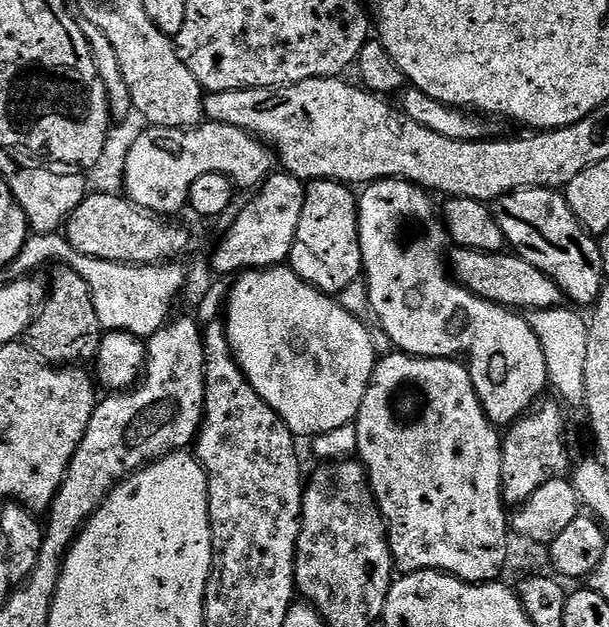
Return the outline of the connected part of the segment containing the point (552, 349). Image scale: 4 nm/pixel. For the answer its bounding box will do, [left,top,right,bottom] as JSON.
[529,308,589,411]

